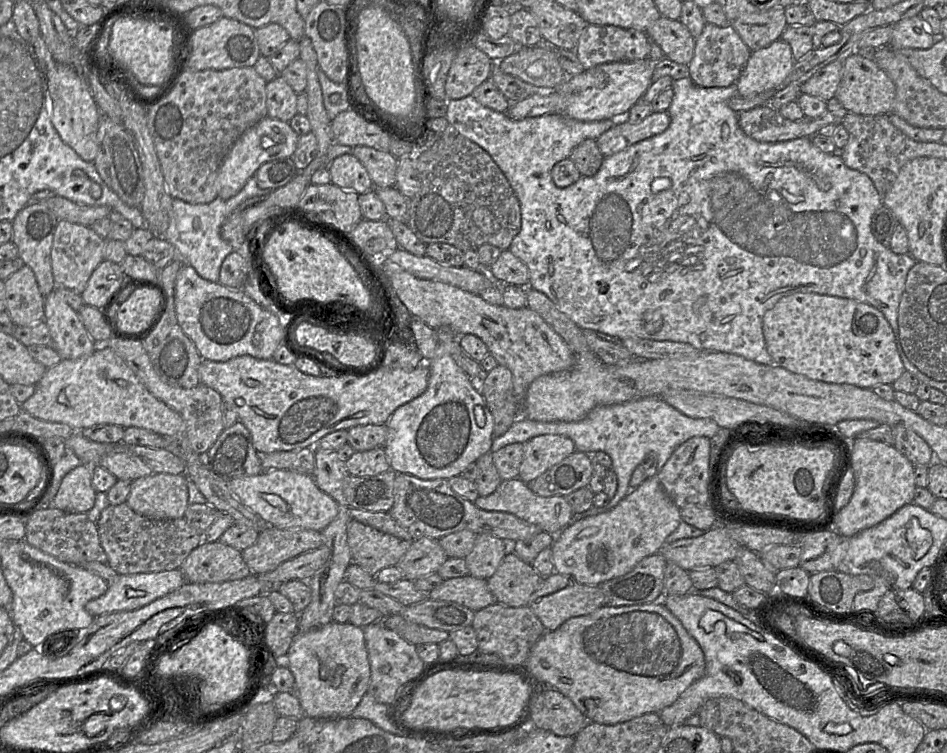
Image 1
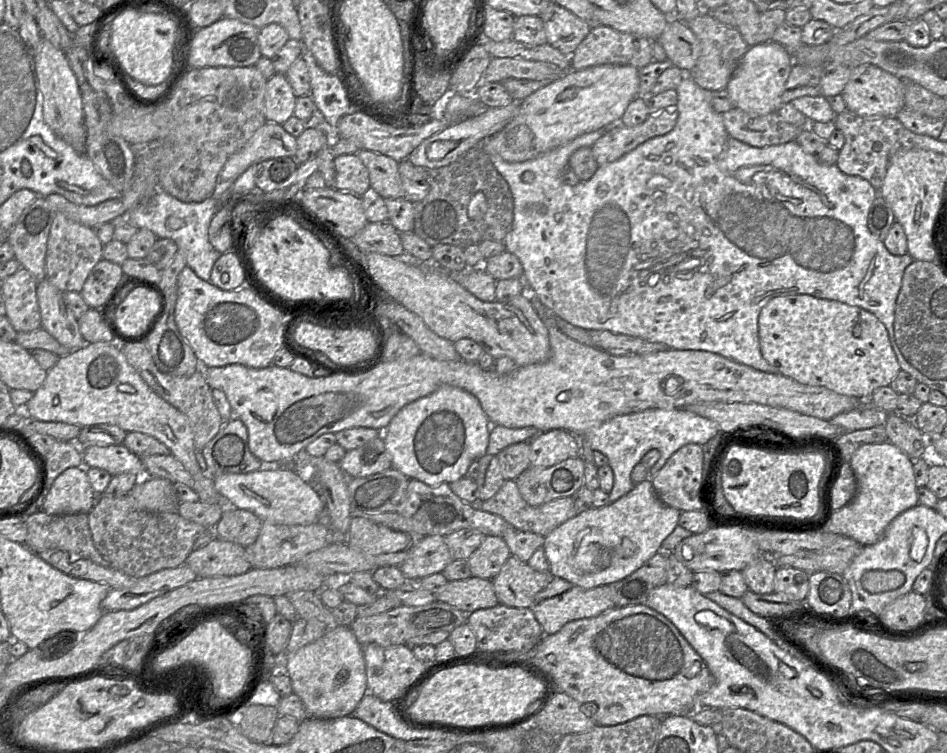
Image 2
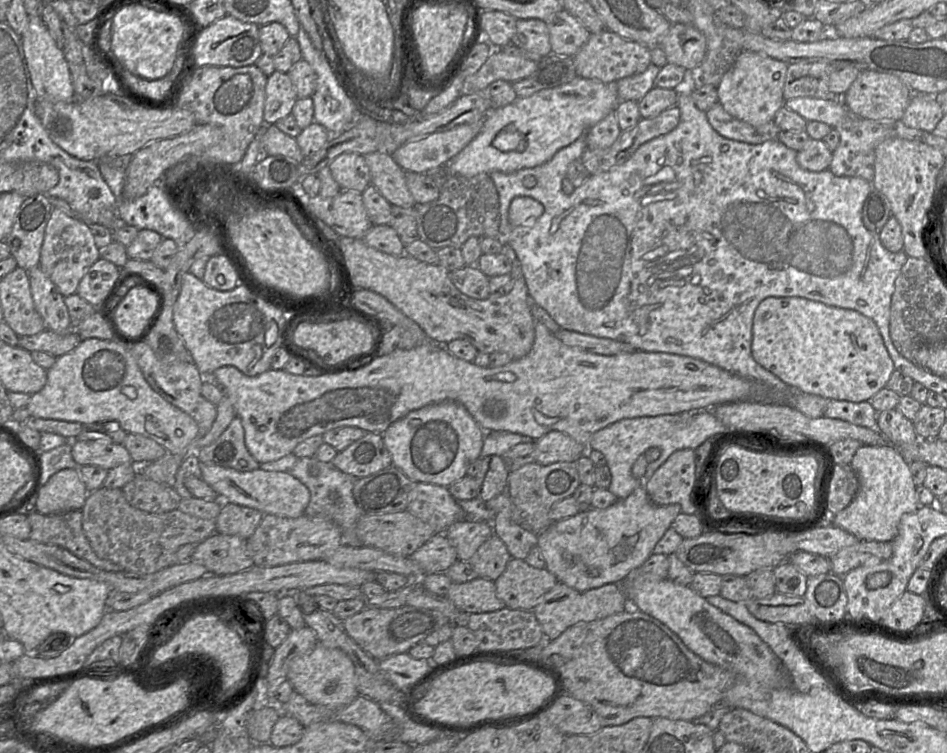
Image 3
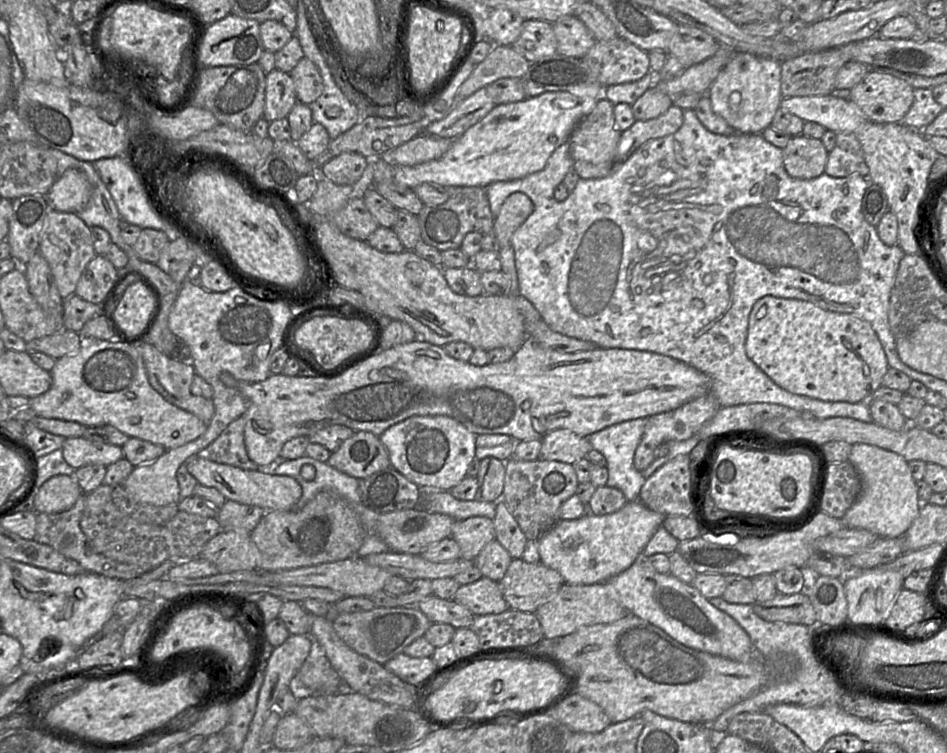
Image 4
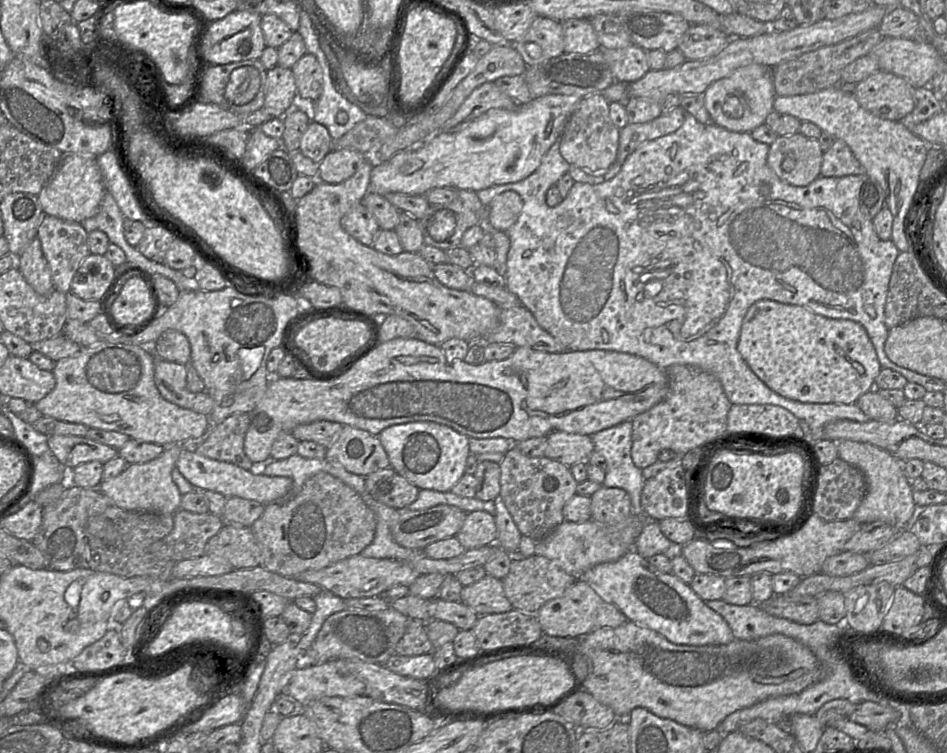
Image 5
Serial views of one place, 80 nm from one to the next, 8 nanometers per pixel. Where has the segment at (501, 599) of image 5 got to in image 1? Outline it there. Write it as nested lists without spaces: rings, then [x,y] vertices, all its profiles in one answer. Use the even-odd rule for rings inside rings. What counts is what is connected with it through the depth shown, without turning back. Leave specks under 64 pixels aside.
[[[470,574],[444,580],[441,585],[428,594],[428,598],[452,601],[474,612],[497,603],[487,580]]]

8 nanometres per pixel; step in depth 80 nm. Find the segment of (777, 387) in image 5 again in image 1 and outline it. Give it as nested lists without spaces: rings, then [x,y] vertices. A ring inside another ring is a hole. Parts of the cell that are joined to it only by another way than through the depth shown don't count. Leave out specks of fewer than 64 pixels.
[[[817,293],[785,296],[764,314],[763,335],[775,365],[813,380],[872,389],[880,384],[892,385],[906,371],[897,351],[893,330],[883,313],[854,299]]]

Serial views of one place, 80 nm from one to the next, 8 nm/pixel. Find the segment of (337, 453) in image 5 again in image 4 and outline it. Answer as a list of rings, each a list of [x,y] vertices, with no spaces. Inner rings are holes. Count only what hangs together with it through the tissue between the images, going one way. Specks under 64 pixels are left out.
[[[355,431],[327,461],[337,470],[363,480],[390,466],[389,454],[379,436],[368,431]]]

